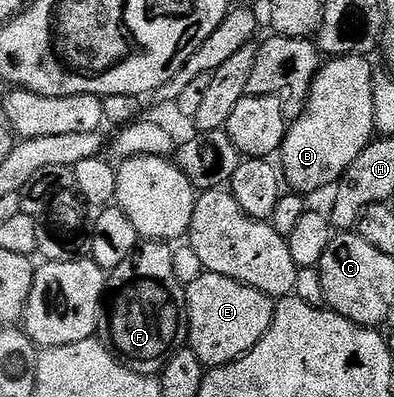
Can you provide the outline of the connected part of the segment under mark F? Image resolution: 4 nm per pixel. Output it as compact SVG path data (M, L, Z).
M143 241L131 258L109 271L104 334L105 330L113 353L137 374L161 375L168 360L187 345L186 291L172 273L172 249L167 243Z

